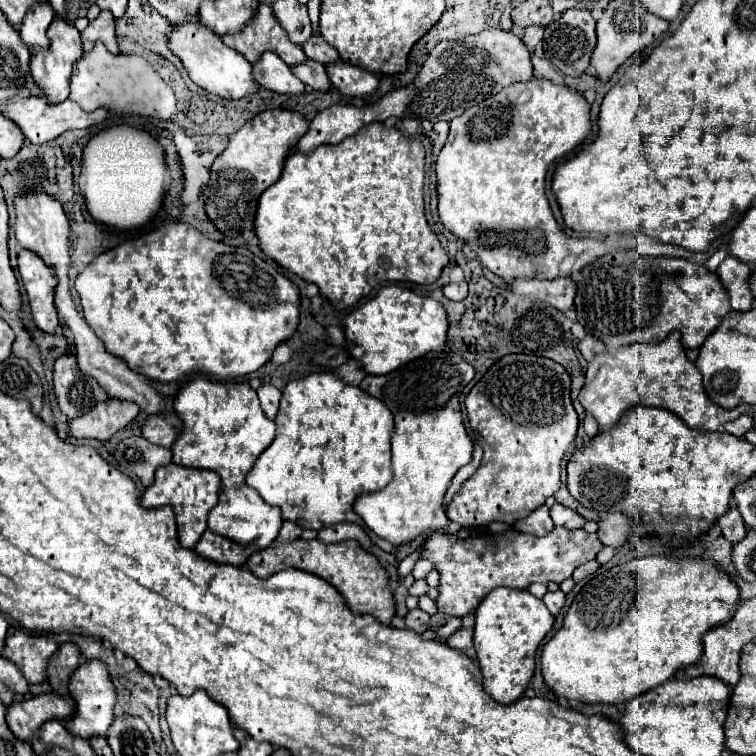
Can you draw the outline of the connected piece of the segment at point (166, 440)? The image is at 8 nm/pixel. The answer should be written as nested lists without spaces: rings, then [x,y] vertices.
[[[169,408],[169,414],[149,416],[145,420],[145,424],[141,426],[141,434],[143,434],[143,438],[147,438],[153,444],[169,448],[173,444],[173,440],[177,438],[177,434],[179,434],[179,426],[181,426],[179,418]]]

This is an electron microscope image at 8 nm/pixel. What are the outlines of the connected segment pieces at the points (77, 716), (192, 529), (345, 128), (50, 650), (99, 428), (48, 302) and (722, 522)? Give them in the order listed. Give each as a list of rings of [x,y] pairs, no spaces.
[[[101,660],[81,662],[77,666],[77,670],[71,674],[69,692],[71,692],[71,698],[75,700],[75,712],[71,718],[63,720],[63,726],[67,726],[67,730],[73,736],[81,736],[81,738],[105,736],[111,722],[113,722],[113,706],[117,702],[117,694],[115,694],[111,680],[109,680],[107,666]]]
[[[177,464],[161,466],[155,472],[155,482],[145,490],[141,496],[143,508],[157,508],[157,506],[171,506],[177,516],[177,536],[183,548],[193,548],[201,534],[207,530],[207,514],[217,504],[219,498],[221,478],[211,470],[197,470],[197,468],[183,468]]]
[[[375,104],[355,106],[329,106],[319,112],[309,126],[309,132],[299,140],[295,150],[307,154],[321,144],[339,144],[341,140],[357,134],[357,130],[375,120]]]
[[[11,628],[1,654],[19,666],[29,684],[39,684],[47,678],[47,662],[55,652],[57,644],[53,640]]]
[[[109,398],[99,402],[89,412],[69,422],[71,434],[75,438],[95,438],[95,440],[109,440],[117,430],[125,428],[139,412],[135,402]]]
[[[21,250],[17,260],[19,260],[19,274],[29,296],[29,306],[35,324],[43,332],[61,334],[61,324],[53,302],[55,286],[57,286],[57,276],[53,268],[49,268],[31,250]]]
[[[729,508],[727,514],[723,514],[723,516],[717,520],[717,524],[721,526],[723,536],[725,536],[731,544],[739,542],[739,540],[747,534],[747,526],[745,526],[745,522],[743,522],[743,518],[741,518],[741,514],[739,514],[737,508]]]

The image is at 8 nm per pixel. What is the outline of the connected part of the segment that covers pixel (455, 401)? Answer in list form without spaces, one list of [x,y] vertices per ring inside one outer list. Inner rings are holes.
[[[431,352],[407,366],[379,378],[365,376],[361,390],[379,398],[393,414],[393,480],[373,494],[355,500],[355,512],[363,522],[393,546],[401,546],[419,534],[431,534],[449,524],[443,510],[445,490],[455,472],[471,462],[473,440],[467,436],[459,408],[459,392],[475,376],[475,368],[455,352]]]

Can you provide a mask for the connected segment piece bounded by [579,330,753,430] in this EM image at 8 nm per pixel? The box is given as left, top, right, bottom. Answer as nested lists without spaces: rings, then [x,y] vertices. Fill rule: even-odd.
[[[679,330],[671,332],[657,344],[631,344],[597,354],[587,366],[585,386],[579,392],[579,402],[597,418],[599,430],[611,430],[621,414],[635,404],[671,410],[689,428],[697,430],[719,430],[721,424],[735,420],[739,414],[747,414],[753,408],[749,404],[741,404],[733,410],[725,410],[707,398],[701,372],[685,356]]]

